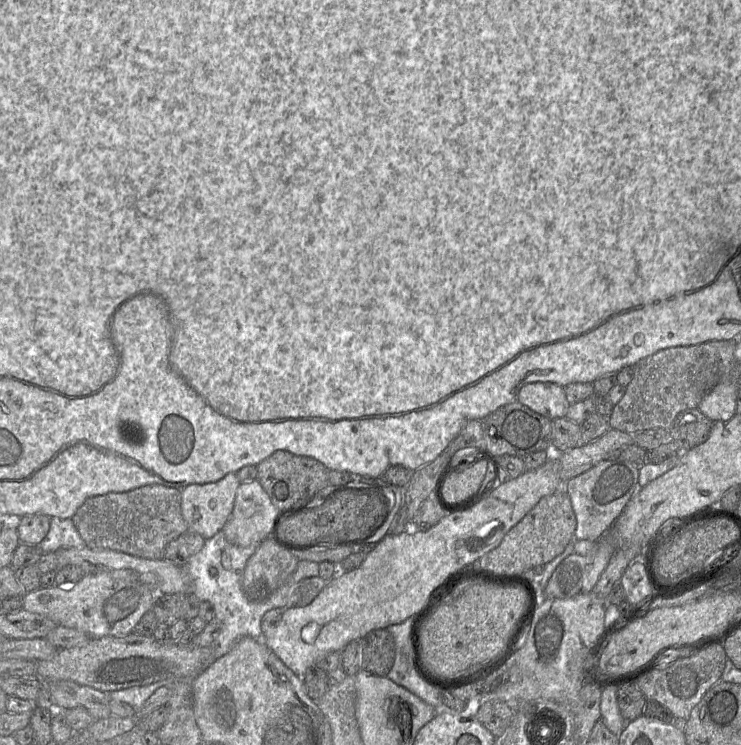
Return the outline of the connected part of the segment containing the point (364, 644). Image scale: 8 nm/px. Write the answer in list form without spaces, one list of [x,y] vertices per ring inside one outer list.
[[[386,628],[370,631],[360,642],[360,670],[376,676],[387,676],[395,658],[392,634]]]

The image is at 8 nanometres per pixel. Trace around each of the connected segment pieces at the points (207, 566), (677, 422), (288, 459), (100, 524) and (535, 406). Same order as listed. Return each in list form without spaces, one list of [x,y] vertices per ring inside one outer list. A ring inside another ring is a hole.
[[[220,530],[213,537],[206,539],[201,551],[183,566],[189,580],[189,592],[194,593],[201,602],[210,602],[214,608],[214,617],[220,622],[220,631],[211,646],[214,661],[229,652],[244,637],[261,639],[263,637],[261,619],[270,608],[275,606],[287,608],[297,601],[297,588],[294,587],[294,582],[284,584],[264,602],[251,602],[247,599],[242,590],[242,578],[256,546],[240,547],[231,544]],[[211,568],[216,569],[215,575],[210,573]]]
[[[697,408],[680,412],[674,419],[669,432],[679,444],[679,451],[688,451],[703,442],[710,434],[713,422]]]
[[[277,450],[257,465],[257,480],[271,502],[280,510],[288,509],[307,497],[322,494],[329,485],[329,469],[320,461],[299,456],[286,450]]]
[[[161,484],[90,497],[71,519],[86,547],[114,550],[152,560],[163,559],[167,545],[188,531],[181,513],[181,491]]]
[[[533,382],[522,385],[516,400],[550,420],[566,416],[570,406],[564,388],[551,382]]]

